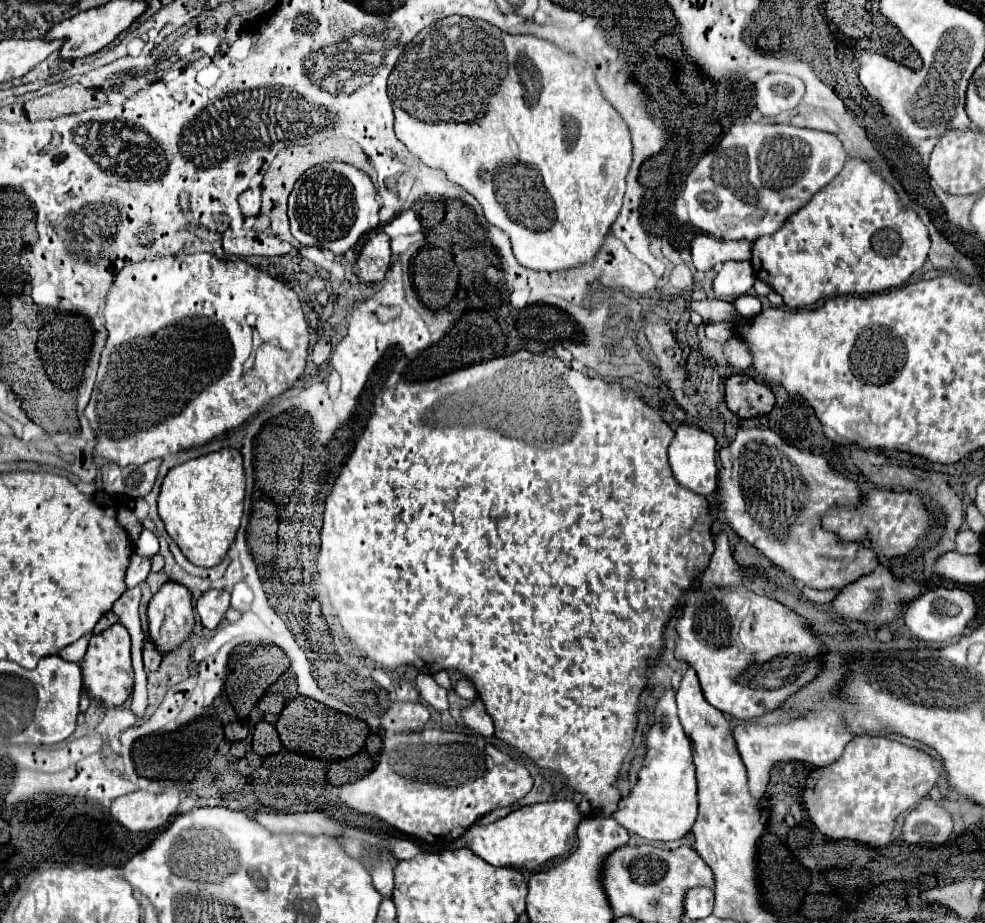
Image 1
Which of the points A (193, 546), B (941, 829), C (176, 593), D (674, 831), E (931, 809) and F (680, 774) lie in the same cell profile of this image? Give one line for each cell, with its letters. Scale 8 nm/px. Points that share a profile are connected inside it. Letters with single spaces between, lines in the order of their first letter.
A
B E
C
D F

